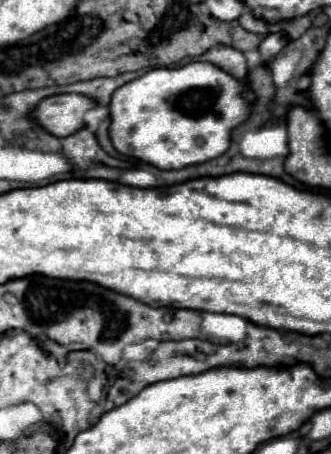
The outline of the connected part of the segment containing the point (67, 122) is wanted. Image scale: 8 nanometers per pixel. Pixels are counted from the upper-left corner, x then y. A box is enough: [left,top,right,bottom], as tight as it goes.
[33,94,95,138]

